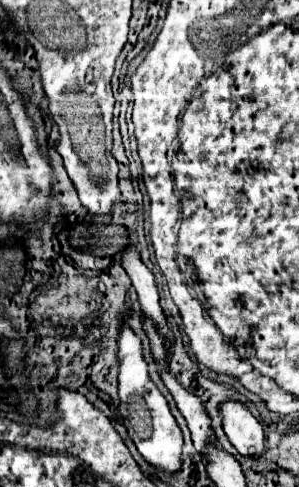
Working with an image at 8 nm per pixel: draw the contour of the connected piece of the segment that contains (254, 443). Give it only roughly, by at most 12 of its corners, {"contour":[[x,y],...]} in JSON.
{"contour":[[224,400],[218,412],[242,456],[260,456],[266,434],[246,404]]}

